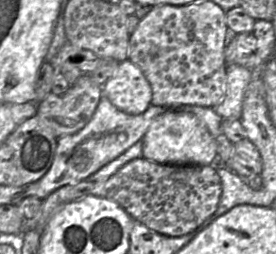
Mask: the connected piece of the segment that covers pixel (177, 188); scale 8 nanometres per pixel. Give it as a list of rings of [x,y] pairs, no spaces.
[[[137,158],[126,163],[105,181],[81,181],[55,190],[42,200],[39,211],[32,219],[24,219],[23,231],[34,230],[41,234],[62,206],[91,195],[116,202],[132,219],[151,230],[179,237],[196,229],[216,211],[221,197],[221,180],[211,166],[174,166]]]

